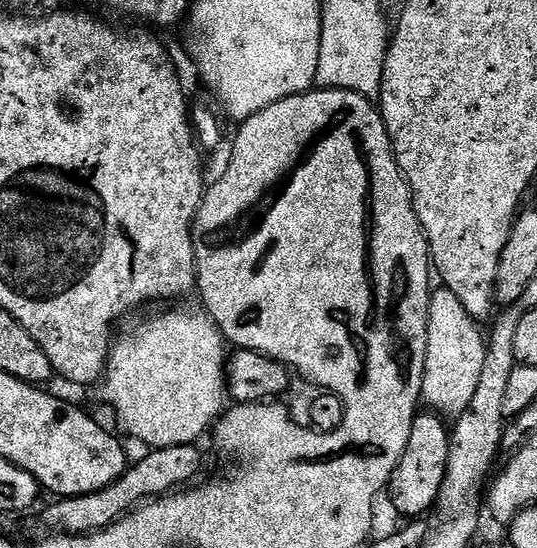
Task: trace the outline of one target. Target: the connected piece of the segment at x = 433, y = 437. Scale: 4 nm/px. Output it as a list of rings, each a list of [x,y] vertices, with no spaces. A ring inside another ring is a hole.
[[[424,411],[417,416],[410,431],[410,443],[406,443],[406,451],[390,482],[392,505],[404,519],[423,518],[424,512],[435,506],[446,475],[449,440],[450,429],[445,418],[432,411]]]

